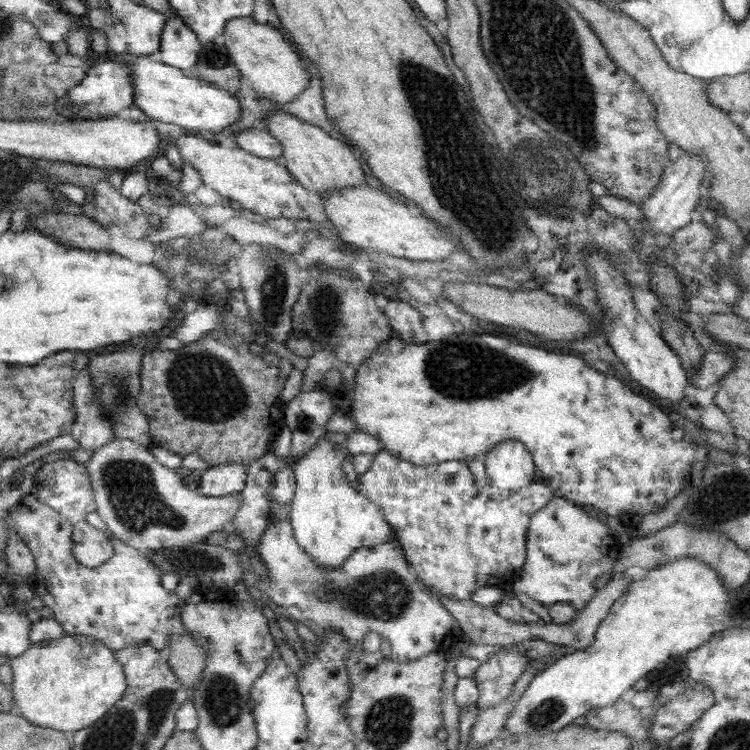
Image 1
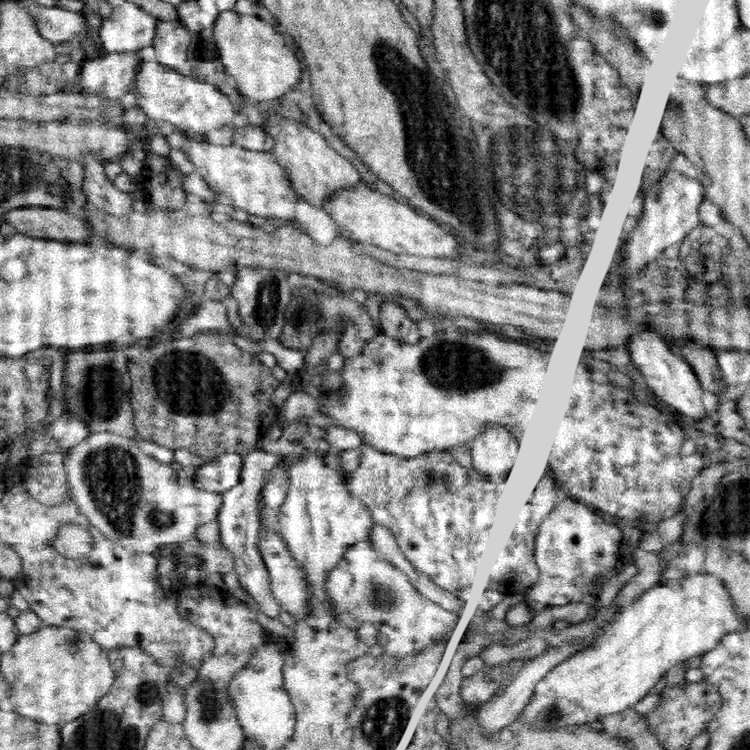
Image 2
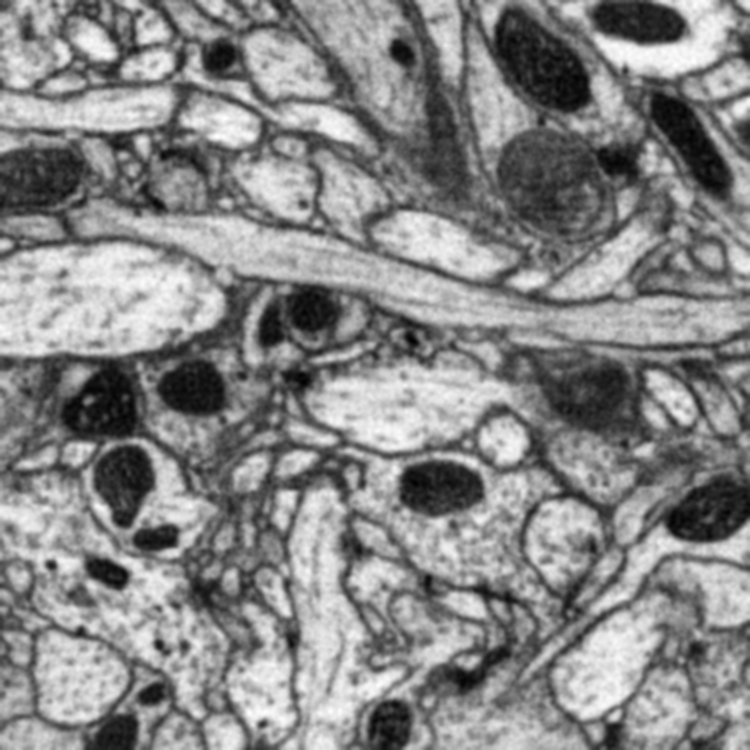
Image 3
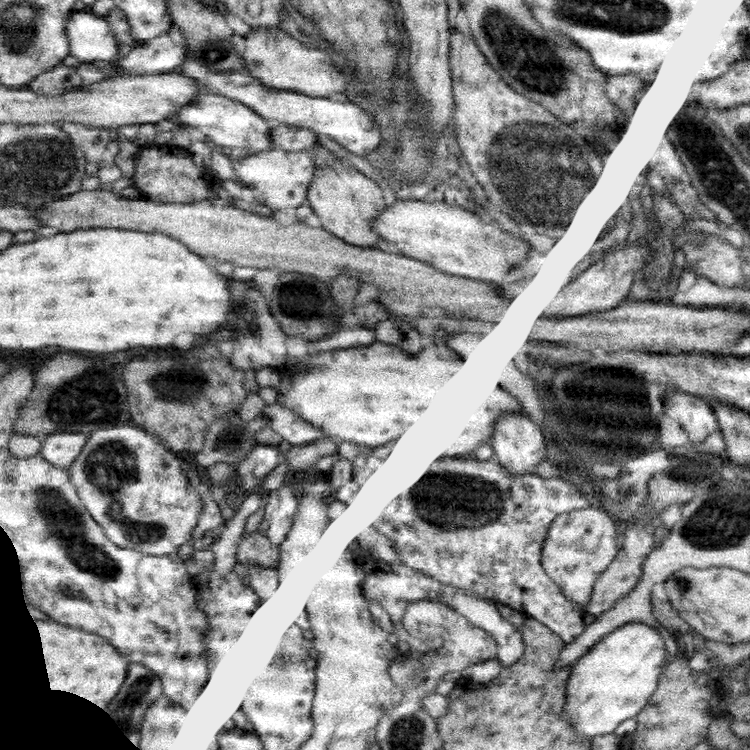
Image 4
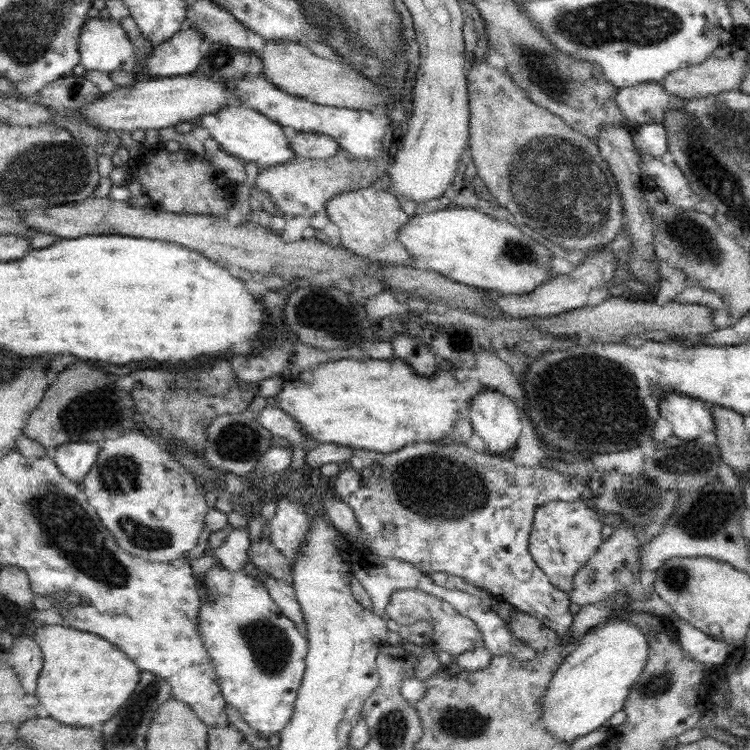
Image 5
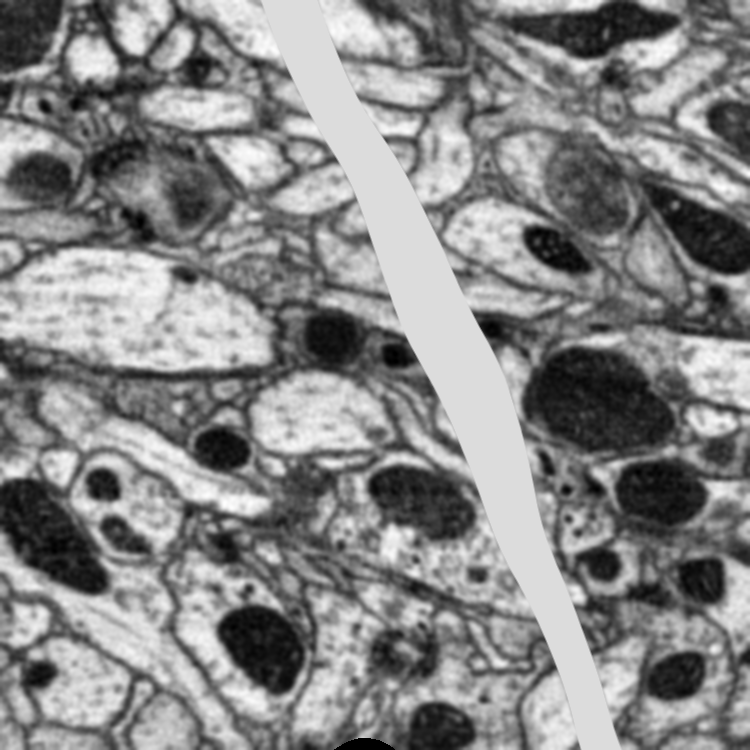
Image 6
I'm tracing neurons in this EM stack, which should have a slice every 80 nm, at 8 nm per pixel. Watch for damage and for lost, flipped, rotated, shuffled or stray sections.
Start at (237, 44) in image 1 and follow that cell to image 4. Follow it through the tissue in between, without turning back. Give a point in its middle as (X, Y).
(280, 62)

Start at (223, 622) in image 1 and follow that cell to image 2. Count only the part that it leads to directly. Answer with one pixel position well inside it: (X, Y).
(213, 725)

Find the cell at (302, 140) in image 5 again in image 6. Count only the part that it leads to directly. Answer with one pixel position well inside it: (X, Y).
(307, 155)

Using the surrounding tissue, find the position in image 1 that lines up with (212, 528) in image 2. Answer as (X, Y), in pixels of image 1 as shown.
(224, 533)

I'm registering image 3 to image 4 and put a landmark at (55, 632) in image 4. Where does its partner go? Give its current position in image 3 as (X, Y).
(62, 637)

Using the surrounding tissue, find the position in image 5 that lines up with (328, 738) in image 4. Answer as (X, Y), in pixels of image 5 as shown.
(310, 725)

